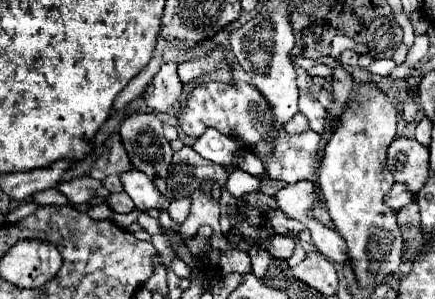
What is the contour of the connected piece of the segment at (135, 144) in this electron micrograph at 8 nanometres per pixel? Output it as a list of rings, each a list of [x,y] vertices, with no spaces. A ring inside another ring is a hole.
[[[137,111],[125,115],[119,127],[119,135],[133,167],[143,171],[157,185],[157,189],[163,191],[173,151],[167,139],[163,137],[161,125],[163,123],[155,117],[155,113]]]

